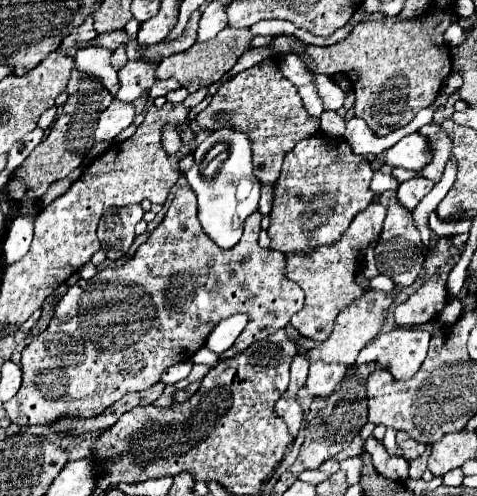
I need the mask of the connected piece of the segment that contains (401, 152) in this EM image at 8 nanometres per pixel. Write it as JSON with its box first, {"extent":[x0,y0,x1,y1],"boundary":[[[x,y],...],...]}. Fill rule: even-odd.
{"extent":[380,133,434,171],"boundary":[[[410,133],[406,137],[402,137],[394,147],[386,149],[380,155],[380,161],[388,163],[392,167],[422,171],[432,161],[432,157],[434,157],[434,153],[428,147],[426,137],[422,137],[420,133]]]}

